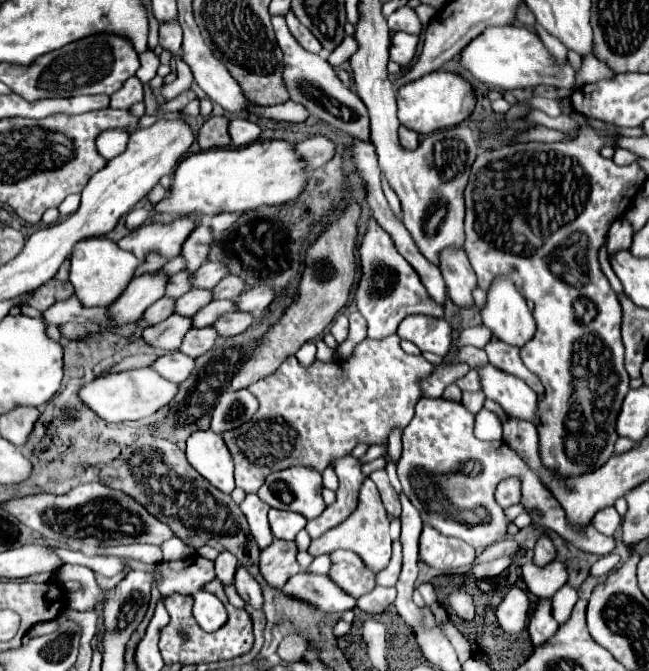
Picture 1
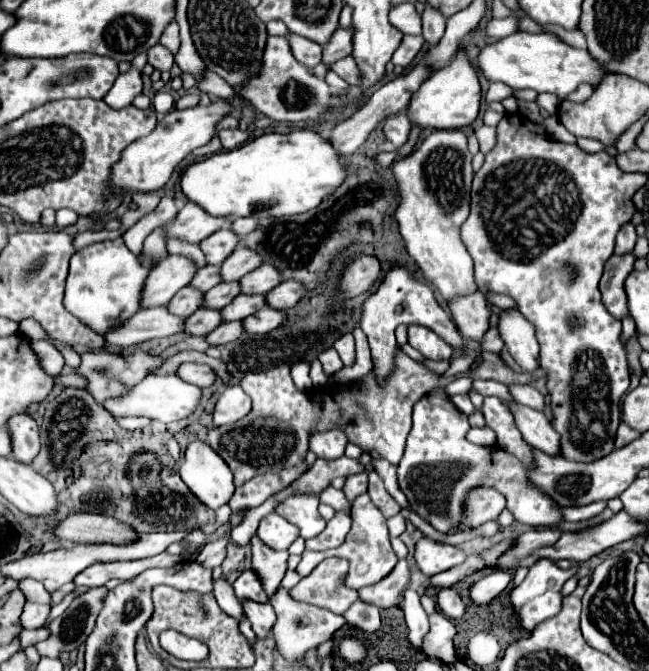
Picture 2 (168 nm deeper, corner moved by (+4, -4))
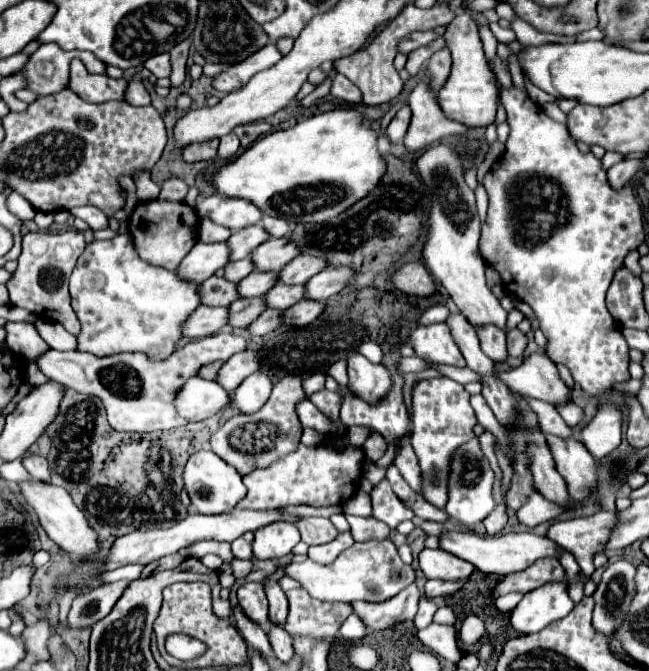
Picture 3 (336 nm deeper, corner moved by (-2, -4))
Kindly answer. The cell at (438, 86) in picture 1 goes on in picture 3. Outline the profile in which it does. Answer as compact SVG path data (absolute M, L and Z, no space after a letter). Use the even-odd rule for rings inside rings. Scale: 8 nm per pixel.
M470 13L456 15L454 21L448 25L444 33L446 45L452 55L452 73L450 79L446 81L444 89L438 93L438 105L440 109L454 121L460 121L468 127L488 127L496 119L496 109L498 109L498 79L496 73L492 71L484 49L482 41L478 37L478 25L470 17Z

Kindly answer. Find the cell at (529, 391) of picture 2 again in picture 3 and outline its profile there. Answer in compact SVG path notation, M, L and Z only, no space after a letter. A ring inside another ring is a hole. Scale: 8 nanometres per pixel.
M566 403L566 405L560 405L560 407L556 407L558 409L558 413L562 415L562 419L570 425L570 427L576 427L580 421L582 421L582 417L584 417L584 411L578 407L578 405L574 405L574 403Z

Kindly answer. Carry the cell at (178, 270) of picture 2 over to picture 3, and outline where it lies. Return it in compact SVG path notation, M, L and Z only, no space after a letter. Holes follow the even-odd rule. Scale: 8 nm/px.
M196 243L180 263L180 269L176 269L176 273L180 273L180 277L202 283L218 269L224 269L228 261L228 243Z

